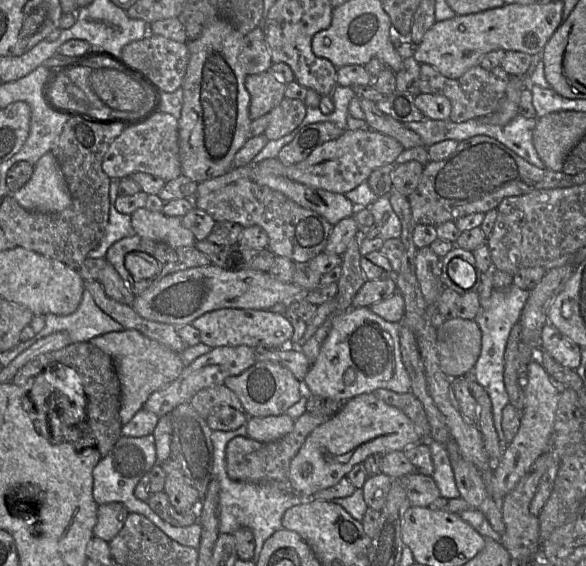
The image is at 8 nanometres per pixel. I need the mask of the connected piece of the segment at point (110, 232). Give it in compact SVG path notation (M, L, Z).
M116 181L111 183L109 196L111 205L106 233L100 244L87 254L87 258L105 258L111 245L122 238L132 237L136 234L131 225L131 215L118 212L114 206L115 200L119 196Z

